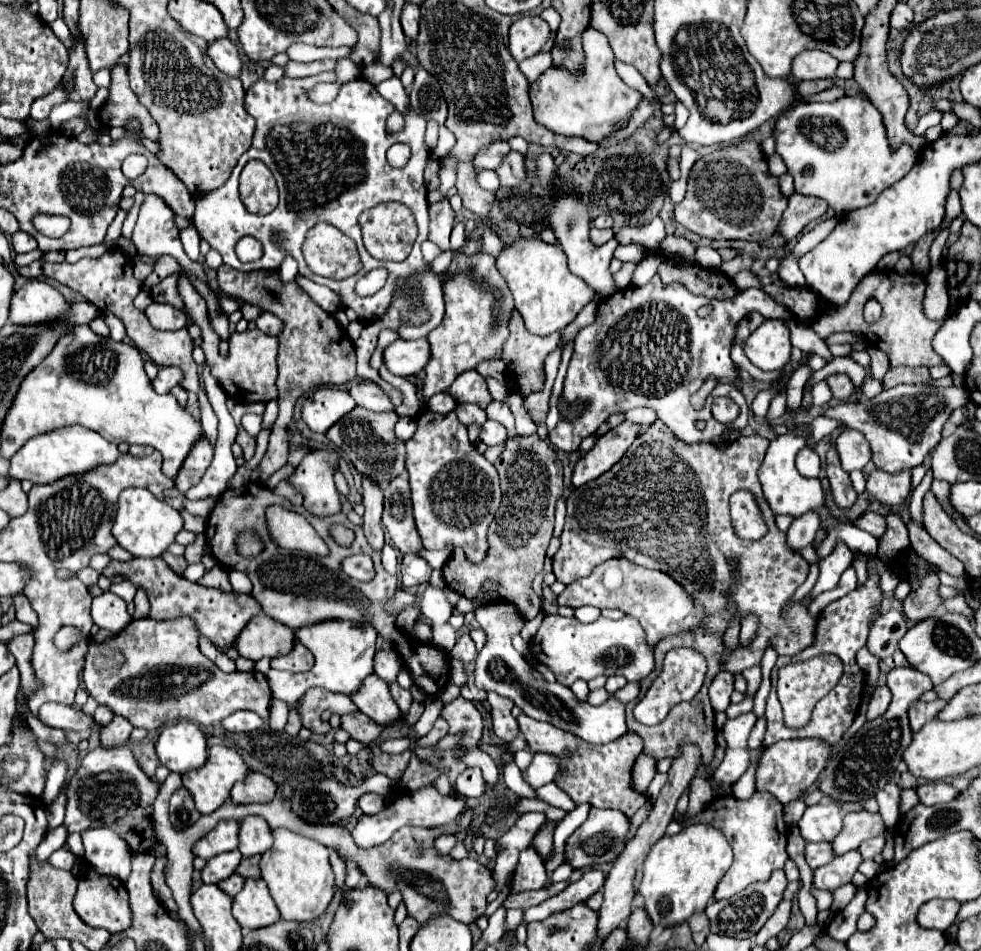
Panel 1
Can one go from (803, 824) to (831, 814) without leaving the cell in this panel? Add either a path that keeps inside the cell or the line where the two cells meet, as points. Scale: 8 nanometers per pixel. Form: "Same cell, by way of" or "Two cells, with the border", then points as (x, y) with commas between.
Same cell, by way of (816, 813)

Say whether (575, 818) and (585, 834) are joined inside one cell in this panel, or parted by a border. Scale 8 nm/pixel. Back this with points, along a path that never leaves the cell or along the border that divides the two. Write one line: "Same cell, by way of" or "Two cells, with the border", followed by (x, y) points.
Two cells, with the border (565, 858), (567, 840), (588, 819), (592, 807)

